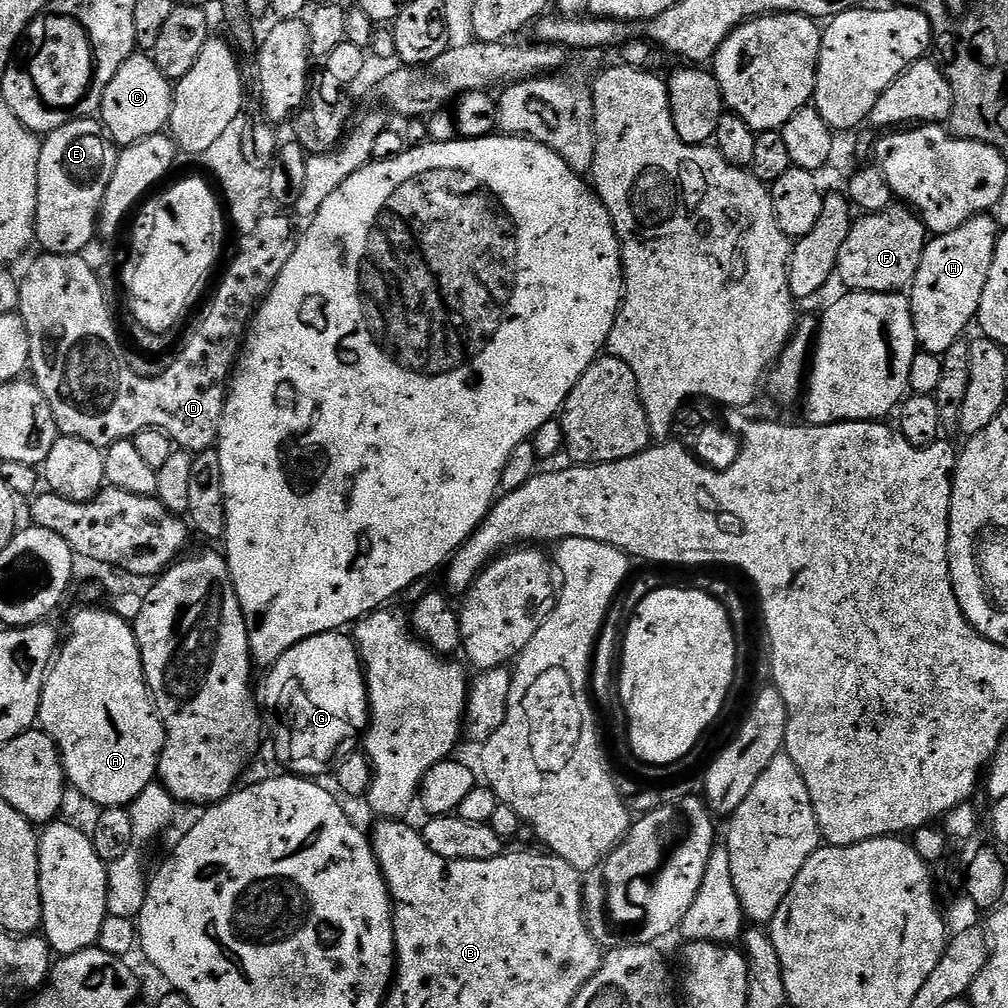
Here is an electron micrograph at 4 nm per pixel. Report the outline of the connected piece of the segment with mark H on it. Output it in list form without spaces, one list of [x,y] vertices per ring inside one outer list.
[[[991,215],[970,218],[958,230],[941,232],[933,235],[924,245],[922,262],[918,266],[918,274],[910,285],[910,303],[912,306],[912,321],[916,331],[916,343],[921,349],[938,357],[943,357],[954,342],[965,335],[968,323],[976,320],[976,311],[982,302],[982,290],[986,290],[986,278],[990,274],[990,266],[996,253],[996,237],[998,225]]]

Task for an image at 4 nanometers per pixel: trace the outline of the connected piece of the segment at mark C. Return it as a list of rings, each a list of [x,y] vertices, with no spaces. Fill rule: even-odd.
[[[133,54],[122,62],[118,74],[114,74],[114,82],[106,86],[98,113],[103,131],[117,146],[137,144],[140,140],[161,135],[167,129],[172,113],[173,95],[173,81],[162,74],[155,59],[148,54]]]

